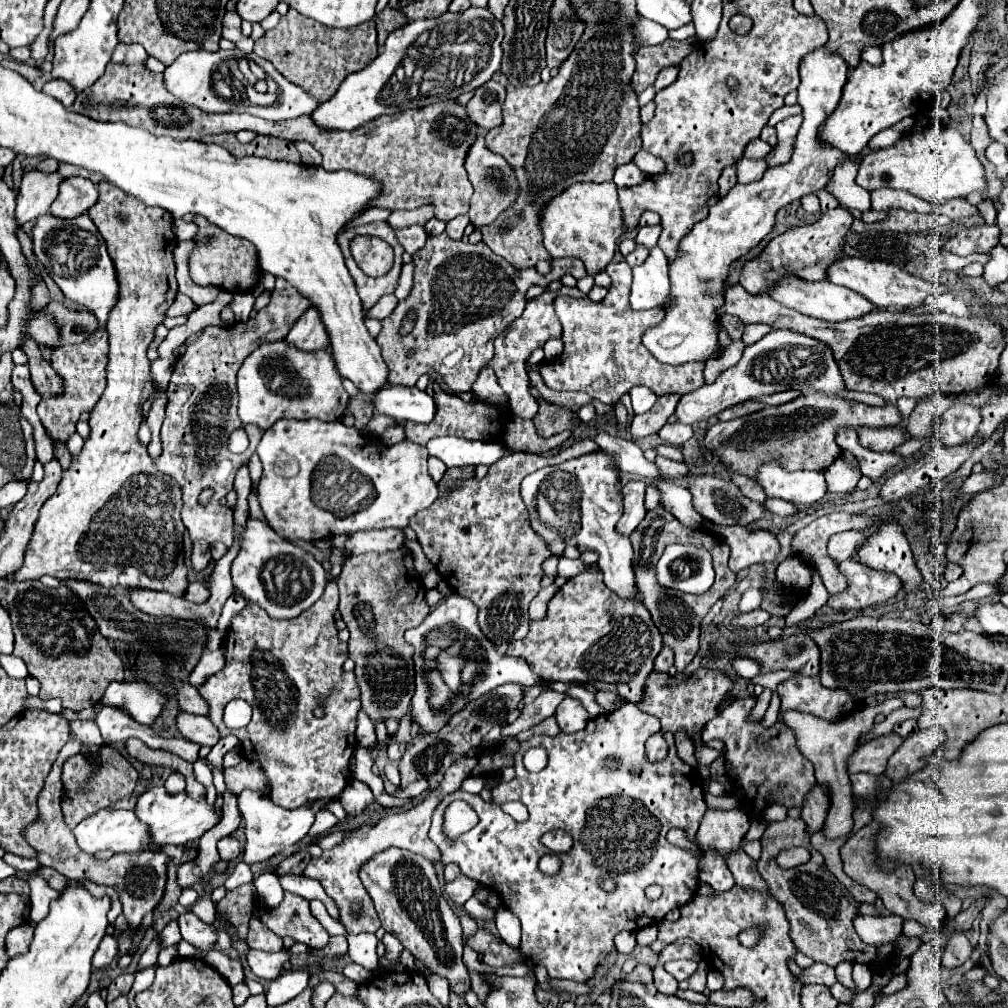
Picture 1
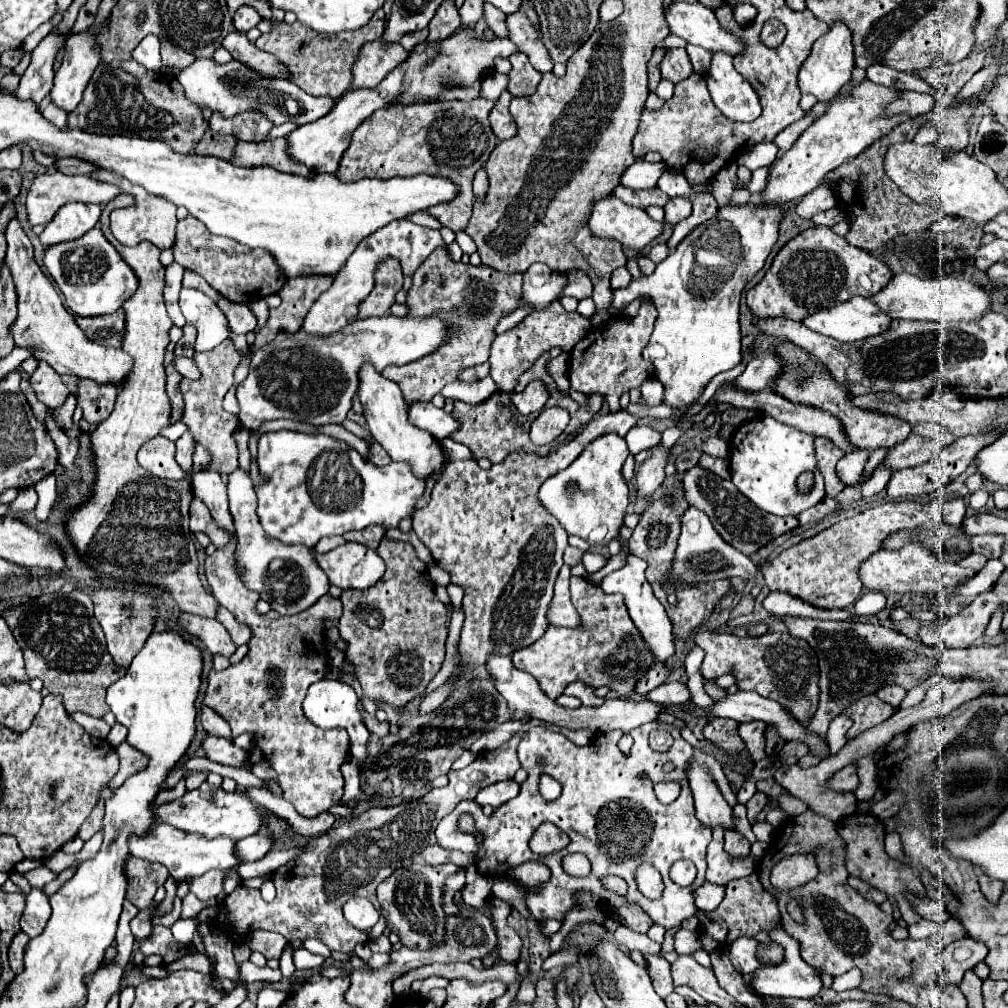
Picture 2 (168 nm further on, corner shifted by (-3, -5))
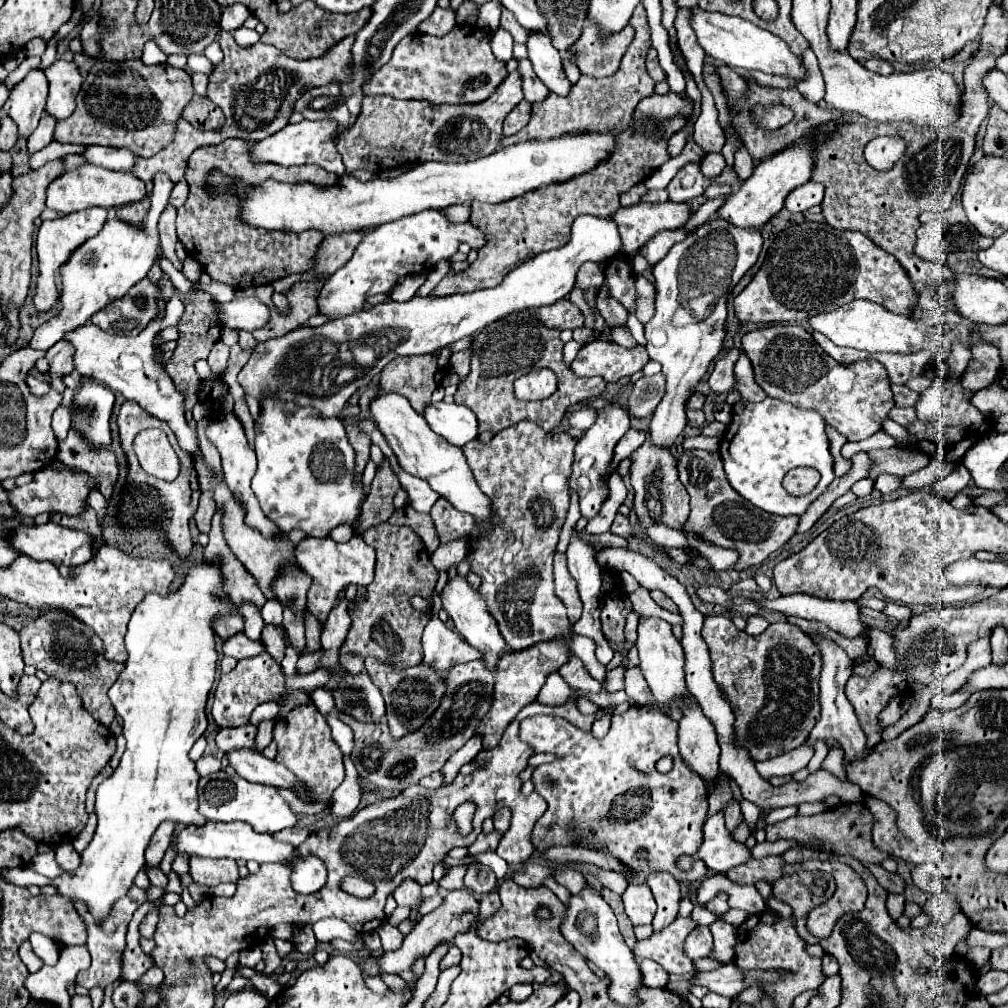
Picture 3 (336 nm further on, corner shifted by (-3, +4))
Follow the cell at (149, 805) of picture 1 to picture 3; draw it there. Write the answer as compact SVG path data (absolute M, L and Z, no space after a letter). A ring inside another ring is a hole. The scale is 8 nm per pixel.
M217 772L213 776L201 778L199 782L199 812L211 820L211 822L247 822L257 832L269 832L275 834L283 828L291 828L297 824L297 814L291 810L291 806L283 800L277 788L261 786L245 782L237 776L227 776L225 772Z

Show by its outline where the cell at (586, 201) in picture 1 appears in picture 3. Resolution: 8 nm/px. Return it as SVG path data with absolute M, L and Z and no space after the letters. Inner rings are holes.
M639 202L629 208L619 208L613 214L621 242L623 252L631 254L637 248L641 248L649 238L663 230L681 228L691 218L691 206L685 202L663 202L663 204L645 204Z

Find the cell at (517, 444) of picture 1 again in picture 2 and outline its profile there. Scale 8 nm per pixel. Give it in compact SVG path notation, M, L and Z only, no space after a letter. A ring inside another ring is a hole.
M561 407L545 408L531 425L531 441L547 445L557 439L570 421L570 415Z

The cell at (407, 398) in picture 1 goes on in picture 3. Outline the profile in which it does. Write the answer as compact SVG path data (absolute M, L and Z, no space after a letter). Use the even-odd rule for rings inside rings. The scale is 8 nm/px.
M437 402L427 406L423 416L429 422L431 430L453 446L461 448L479 436L477 416L467 406Z

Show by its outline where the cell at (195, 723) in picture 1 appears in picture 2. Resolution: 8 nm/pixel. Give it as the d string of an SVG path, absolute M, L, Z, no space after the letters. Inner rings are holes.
M207 735L203 739L203 749L207 759L223 763L223 765L233 765L233 767L243 767L249 759L247 751L239 749L233 741L229 739L217 739L213 735Z

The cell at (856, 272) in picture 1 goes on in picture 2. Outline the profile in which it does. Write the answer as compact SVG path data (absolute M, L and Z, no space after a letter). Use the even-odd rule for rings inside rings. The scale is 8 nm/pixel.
M895 273L891 281L881 289L881 293L875 293L869 297L875 305L879 305L881 311L885 311L891 319L912 321L933 321L933 323L977 323L979 317L983 317L989 309L989 295L975 283L963 281L963 279L951 279L951 277L939 277L939 279L921 279L911 273Z

